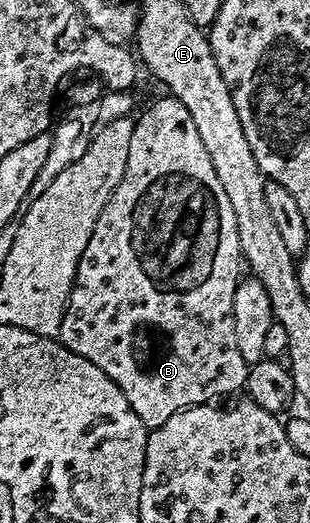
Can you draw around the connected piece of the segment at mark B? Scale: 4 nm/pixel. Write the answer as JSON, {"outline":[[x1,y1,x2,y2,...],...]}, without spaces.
{"outline":[[165,97,152,103,142,115,137,115,132,140,128,144,128,164,124,168,124,176,120,176,120,184,116,184,112,196,104,204,92,228,92,236,80,256,57,336,57,341,76,352,76,356,92,360,92,364,96,364,100,372,104,372,118,385,128,404,132,404,132,412,140,416,147,431,160,428,160,424,164,424,164,420,168,420,176,412,213,403,218,400,214,398,221,394,241,391,246,384,248,369,244,356,240,356,240,344,236,344,234,323,234,297,240,281,238,269,243,269,244,266,240,236,236,232,236,212,232,212,232,204,228,204,228,196,216,177,216,168,212,168,212,156,208,156,208,148,204,148,204,140,200,140,200,132,196,132,192,112,188,112,188,108,184,108,178,98]]}

